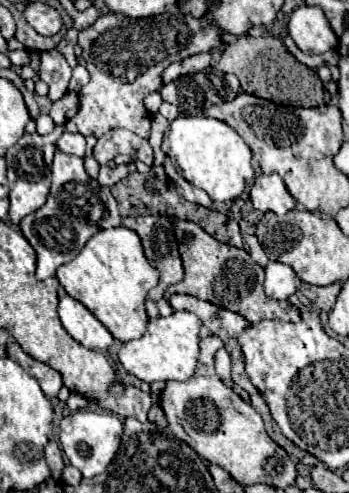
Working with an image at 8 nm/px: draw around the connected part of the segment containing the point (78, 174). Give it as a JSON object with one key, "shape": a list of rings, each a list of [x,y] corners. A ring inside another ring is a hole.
{"shape":[[[56,149],[48,201],[44,207],[24,217],[18,227],[36,251],[36,277],[48,279],[60,265],[72,261],[94,233],[120,225],[122,217],[118,213],[118,205],[114,195],[110,193],[110,187],[104,187],[96,179],[88,177],[88,173],[84,171],[84,161],[80,157]]]}

